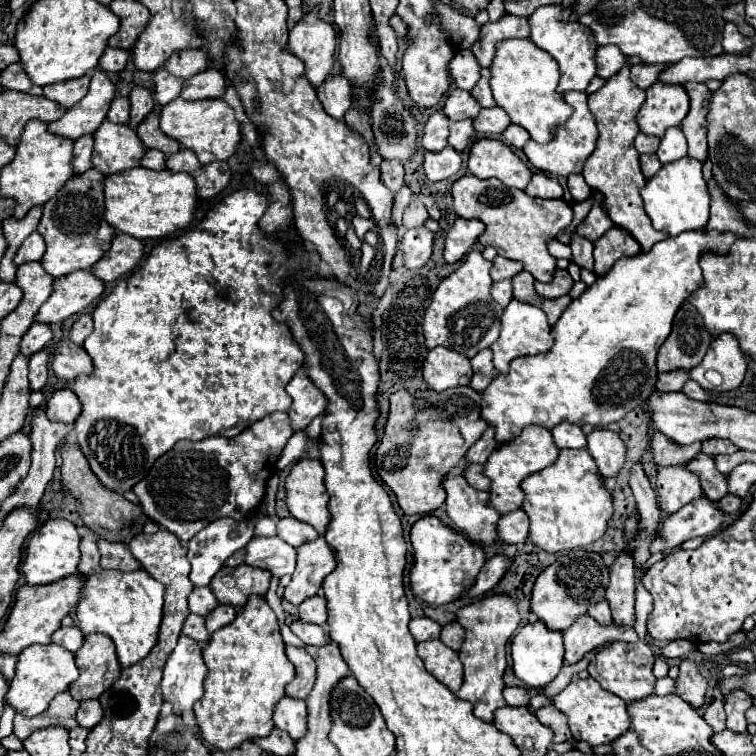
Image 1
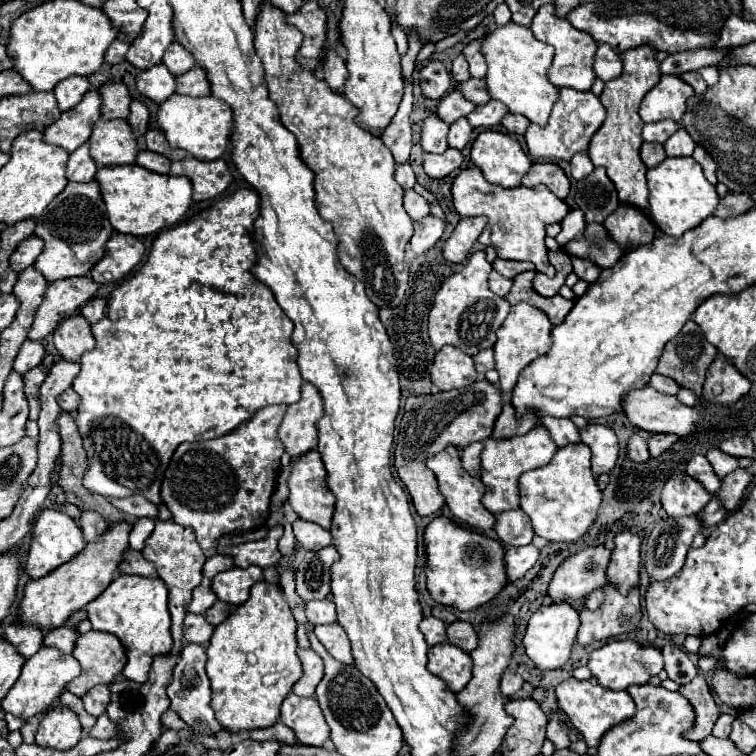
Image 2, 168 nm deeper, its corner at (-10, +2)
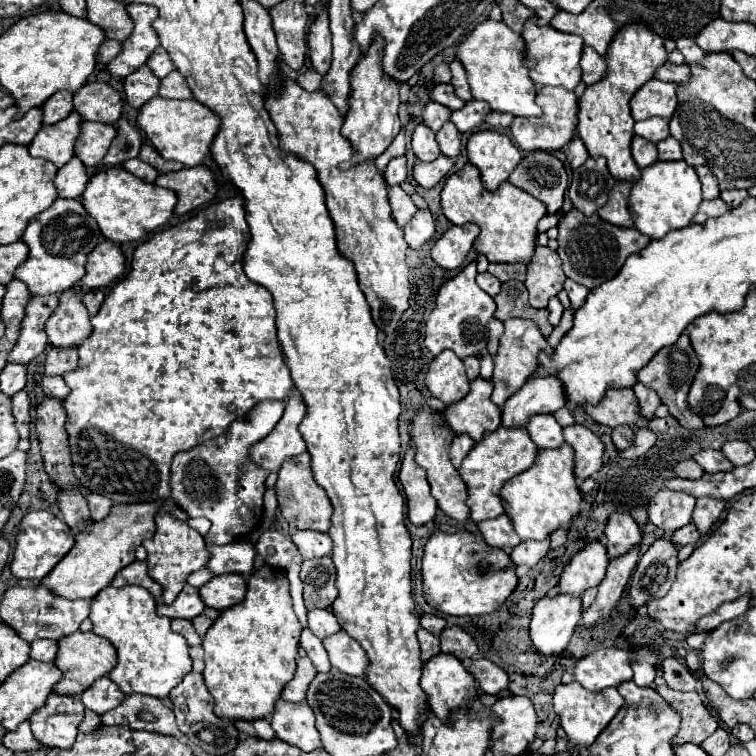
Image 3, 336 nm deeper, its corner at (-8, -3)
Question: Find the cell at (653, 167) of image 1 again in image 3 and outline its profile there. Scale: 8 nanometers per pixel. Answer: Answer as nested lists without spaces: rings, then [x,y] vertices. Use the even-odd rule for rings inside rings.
[[[635,135],[633,143],[631,143],[631,155],[633,155],[635,163],[643,169],[643,167],[649,167],[657,161],[657,147],[655,147],[655,143]]]

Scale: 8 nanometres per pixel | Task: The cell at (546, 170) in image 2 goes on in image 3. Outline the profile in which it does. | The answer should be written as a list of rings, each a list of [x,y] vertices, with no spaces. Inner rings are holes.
[[[549,151],[527,153],[507,181],[545,203],[547,213],[561,209],[565,189],[569,185],[563,163]]]

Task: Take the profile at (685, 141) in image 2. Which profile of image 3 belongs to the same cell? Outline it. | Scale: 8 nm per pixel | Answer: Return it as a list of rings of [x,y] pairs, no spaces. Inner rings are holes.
[[[667,137],[657,143],[657,163],[641,169],[639,181],[633,185],[629,195],[629,211],[635,223],[635,229],[651,239],[661,239],[669,231],[683,229],[693,223],[693,215],[703,201],[701,197],[701,183],[697,179],[697,173],[693,167],[689,167],[685,161],[679,161],[681,145],[677,139]]]

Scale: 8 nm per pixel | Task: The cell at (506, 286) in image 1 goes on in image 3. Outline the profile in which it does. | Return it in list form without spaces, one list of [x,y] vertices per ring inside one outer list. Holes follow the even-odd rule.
[[[479,273],[479,275],[477,275],[477,285],[479,285],[485,293],[489,293],[491,297],[495,297],[497,291],[501,289],[501,281],[499,281],[497,277],[493,277],[491,273]]]

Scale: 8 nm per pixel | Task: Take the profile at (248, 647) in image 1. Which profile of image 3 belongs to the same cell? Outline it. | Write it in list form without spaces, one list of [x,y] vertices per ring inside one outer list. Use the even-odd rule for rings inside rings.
[[[263,565],[257,569],[247,583],[247,595],[241,603],[223,609],[219,619],[209,627],[209,631],[203,637],[203,649],[205,649],[205,685],[209,693],[215,699],[215,713],[219,717],[233,719],[261,719],[269,717],[273,713],[273,707],[277,699],[281,697],[281,689],[289,679],[293,679],[295,673],[295,657],[299,647],[299,635],[301,625],[295,617],[291,595],[289,595],[289,579],[283,569],[273,569],[271,565]]]

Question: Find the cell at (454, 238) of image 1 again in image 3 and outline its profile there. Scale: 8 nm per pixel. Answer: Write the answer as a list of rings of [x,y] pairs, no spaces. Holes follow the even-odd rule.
[[[475,223],[449,227],[431,247],[431,259],[443,269],[461,267],[477,235],[479,235],[479,227]]]

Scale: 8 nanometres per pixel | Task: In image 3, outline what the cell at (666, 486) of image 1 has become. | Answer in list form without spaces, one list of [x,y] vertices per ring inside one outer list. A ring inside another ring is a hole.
[[[657,491],[647,505],[649,521],[667,533],[673,533],[691,523],[695,499],[679,491]]]

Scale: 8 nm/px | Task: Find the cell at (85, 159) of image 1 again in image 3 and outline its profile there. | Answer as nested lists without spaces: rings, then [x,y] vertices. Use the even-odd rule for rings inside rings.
[[[73,157],[67,165],[63,165],[57,171],[57,177],[55,177],[57,195],[61,199],[79,199],[87,181],[89,181],[89,177],[87,177],[85,165],[81,165],[81,161],[77,157]]]

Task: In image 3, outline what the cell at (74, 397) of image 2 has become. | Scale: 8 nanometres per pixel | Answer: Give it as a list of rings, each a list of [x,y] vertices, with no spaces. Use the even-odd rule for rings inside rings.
[[[43,375],[43,393],[49,395],[49,397],[57,397],[57,399],[65,399],[65,395],[69,393],[69,387],[65,385],[63,377],[55,375],[55,377],[49,377],[49,375]]]

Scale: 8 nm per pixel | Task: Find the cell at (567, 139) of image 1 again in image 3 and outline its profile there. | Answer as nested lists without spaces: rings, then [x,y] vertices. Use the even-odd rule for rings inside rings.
[[[539,85],[535,103],[543,109],[543,115],[541,117],[515,117],[509,127],[515,143],[525,151],[563,149],[565,143],[569,143],[569,139],[575,135],[575,127],[577,127],[577,97],[575,97],[575,93],[565,91],[563,87]]]

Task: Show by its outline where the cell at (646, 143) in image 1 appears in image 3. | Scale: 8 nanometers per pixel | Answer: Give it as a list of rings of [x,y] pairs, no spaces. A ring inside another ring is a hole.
[[[653,117],[653,119],[645,119],[645,121],[637,121],[635,133],[649,139],[651,143],[659,143],[661,139],[669,137],[669,125],[663,117]]]

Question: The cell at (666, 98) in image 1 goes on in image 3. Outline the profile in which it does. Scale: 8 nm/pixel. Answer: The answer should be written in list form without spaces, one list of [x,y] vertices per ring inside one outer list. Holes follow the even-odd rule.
[[[649,79],[645,85],[641,85],[631,99],[633,119],[641,121],[655,115],[669,119],[677,107],[675,87],[675,83],[665,83],[659,79]]]

